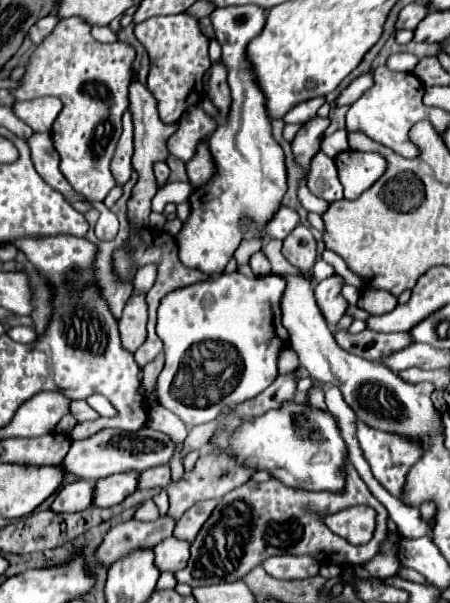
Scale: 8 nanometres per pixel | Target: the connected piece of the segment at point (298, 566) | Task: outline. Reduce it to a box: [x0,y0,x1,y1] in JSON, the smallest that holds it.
[262,555,318,579]

